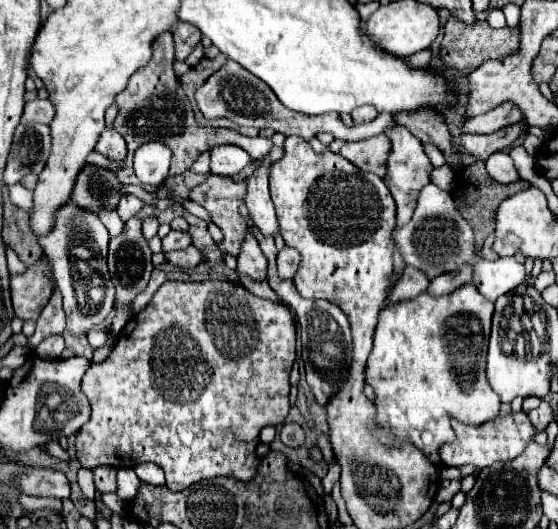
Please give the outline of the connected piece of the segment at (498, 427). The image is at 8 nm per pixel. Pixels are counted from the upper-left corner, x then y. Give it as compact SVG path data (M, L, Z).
M511 413L507 417L497 417L493 421L487 421L479 427L463 425L459 421L453 421L453 429L457 435L455 443L447 443L441 447L441 459L445 465L451 467L461 467L461 465L477 465L477 467L489 467L495 461L511 461L513 457L519 457L525 449L525 445L535 437L537 429L533 423L529 423L529 417L521 413Z

